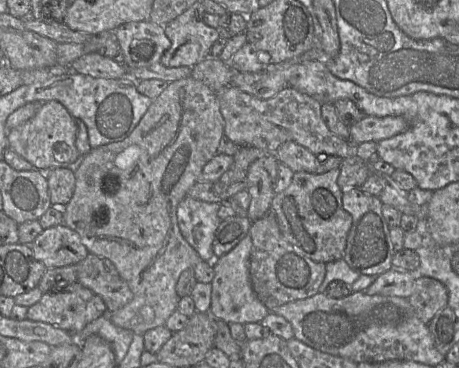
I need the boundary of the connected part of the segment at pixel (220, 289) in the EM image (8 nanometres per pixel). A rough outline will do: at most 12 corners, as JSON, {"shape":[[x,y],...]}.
{"shape":[[249,233],[213,261],[210,313],[228,324],[270,313],[252,287]]}

